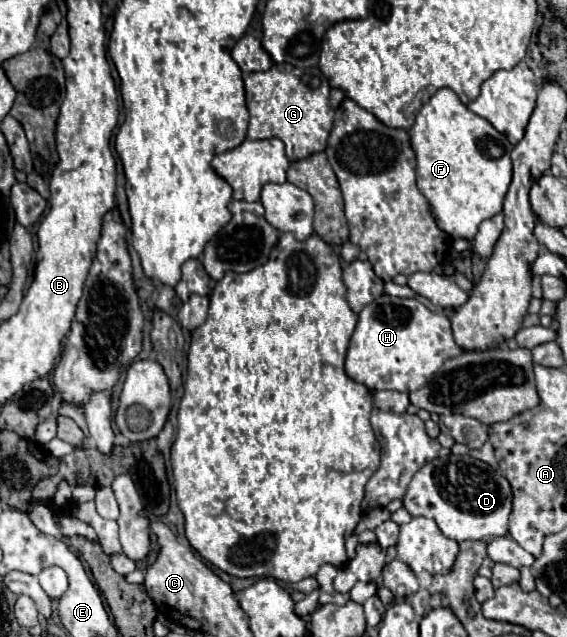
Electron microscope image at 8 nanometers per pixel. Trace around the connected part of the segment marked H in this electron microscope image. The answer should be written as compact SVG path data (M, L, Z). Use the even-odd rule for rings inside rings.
M381 295L359 313L359 323L345 359L345 371L353 381L367 385L371 391L395 389L409 393L423 387L447 359L459 353L461 349L453 341L445 315L433 313L417 299Z

